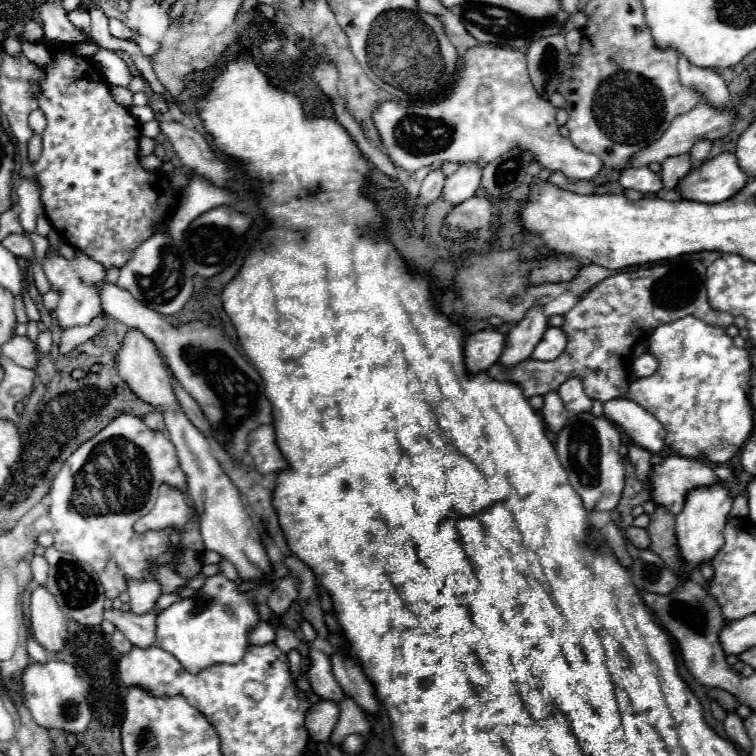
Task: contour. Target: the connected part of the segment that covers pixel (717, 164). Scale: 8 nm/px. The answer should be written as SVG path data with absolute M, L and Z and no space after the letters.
M721 153L701 163L697 169L691 169L675 191L689 201L721 203L733 197L745 183L747 175L737 165L735 155Z

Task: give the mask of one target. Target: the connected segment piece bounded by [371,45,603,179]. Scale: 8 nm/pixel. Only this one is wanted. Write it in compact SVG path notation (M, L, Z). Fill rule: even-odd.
M477 45L463 55L463 65L445 99L429 105L401 105L397 101L379 101L375 105L375 111L371 113L371 119L375 123L381 143L385 145L389 159L397 167L411 173L421 167L441 165L445 161L459 165L477 163L483 167L499 159L503 153L511 149L519 149L519 151L529 151L533 155L533 161L537 161L541 167L549 171L561 171L569 179L593 179L601 171L603 161L593 153L585 153L577 149L567 137L563 137L559 133L555 113L557 107L553 107L547 99L543 99L535 91L527 73L523 51L493 47L493 45Z

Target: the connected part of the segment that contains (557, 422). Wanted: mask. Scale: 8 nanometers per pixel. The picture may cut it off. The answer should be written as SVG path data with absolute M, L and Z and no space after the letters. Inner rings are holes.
M547 393L545 395L545 405L541 409L541 415L543 415L543 421L545 425L553 431L553 433L559 433L567 419L569 419L569 413L565 413L565 407L563 407L563 401L557 393Z

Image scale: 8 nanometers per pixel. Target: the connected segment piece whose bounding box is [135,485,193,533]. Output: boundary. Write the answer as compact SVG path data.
M161 485L159 499L157 499L153 511L147 513L145 517L141 517L135 525L135 529L137 529L137 533L143 533L149 529L161 531L167 527L181 527L189 521L191 515L193 515L193 509L189 507L187 497L179 489Z

